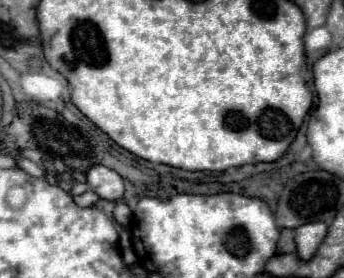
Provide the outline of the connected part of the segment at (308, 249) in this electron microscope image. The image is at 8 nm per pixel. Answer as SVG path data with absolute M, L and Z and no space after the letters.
M321 221L307 223L295 229L295 245L297 245L295 255L303 257L303 261L309 261L315 255L321 241L325 239L325 233L327 233L327 225Z

